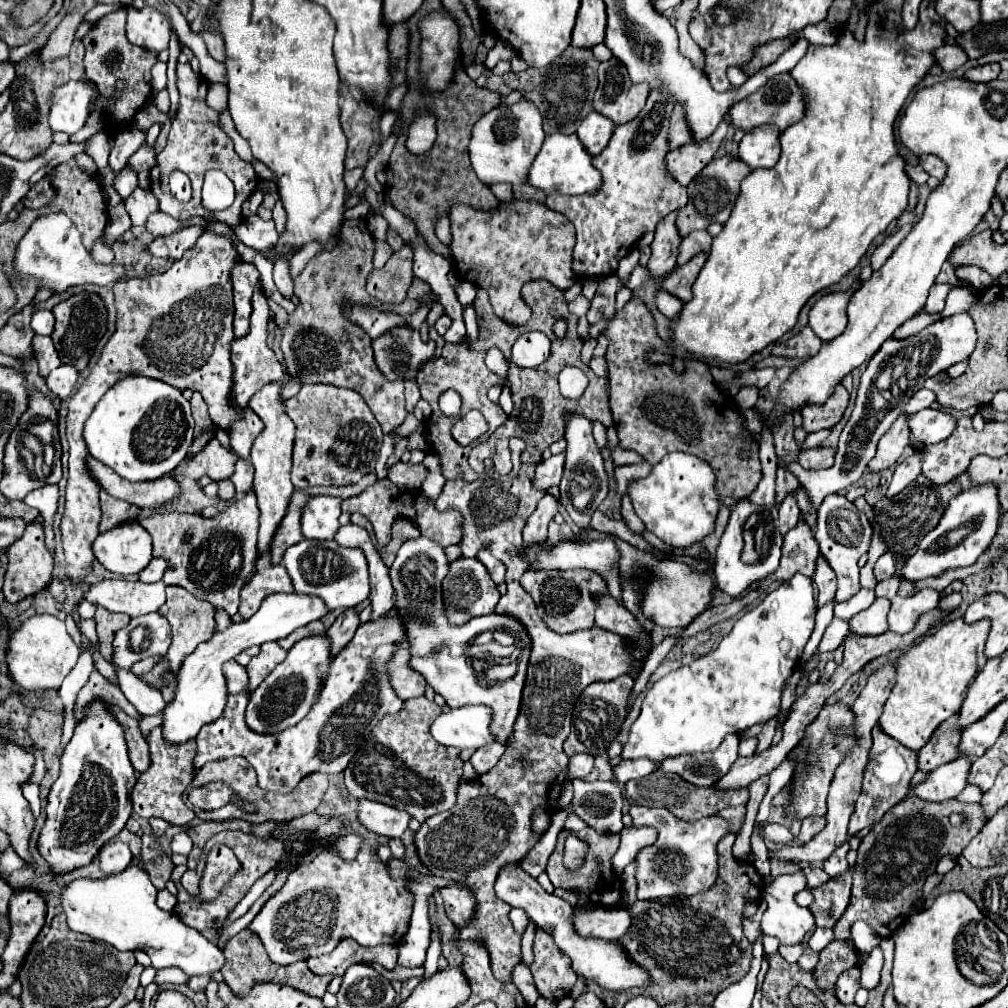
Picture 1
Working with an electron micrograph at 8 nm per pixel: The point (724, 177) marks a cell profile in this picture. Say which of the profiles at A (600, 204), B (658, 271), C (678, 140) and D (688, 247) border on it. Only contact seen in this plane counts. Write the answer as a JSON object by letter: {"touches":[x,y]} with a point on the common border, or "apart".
{"A":{"touches":[687,199]},"B":{"touches":[674,221]},"C":"apart","D":{"touches":[697,229]}}

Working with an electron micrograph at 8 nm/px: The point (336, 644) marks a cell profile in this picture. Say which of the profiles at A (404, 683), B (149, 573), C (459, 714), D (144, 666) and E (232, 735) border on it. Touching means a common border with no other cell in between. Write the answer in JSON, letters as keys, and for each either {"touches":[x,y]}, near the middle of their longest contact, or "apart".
{"A":"apart","B":"apart","C":"apart","D":"apart","E":{"touches":[347,643]}}

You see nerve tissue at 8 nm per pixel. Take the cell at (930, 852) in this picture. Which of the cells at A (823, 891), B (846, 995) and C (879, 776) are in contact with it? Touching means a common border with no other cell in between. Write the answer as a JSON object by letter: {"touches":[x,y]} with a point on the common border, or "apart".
{"A":{"touches":[849,899]},"B":{"touches":[843,971]},"C":{"touches":[889,810]}}

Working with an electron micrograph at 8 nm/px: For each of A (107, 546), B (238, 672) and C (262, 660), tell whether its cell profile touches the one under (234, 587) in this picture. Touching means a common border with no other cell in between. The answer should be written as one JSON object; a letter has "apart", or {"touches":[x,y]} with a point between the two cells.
{"A":{"touches":[149,536]},"B":"apart","C":"apart"}

